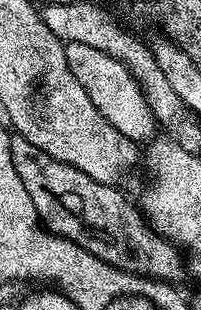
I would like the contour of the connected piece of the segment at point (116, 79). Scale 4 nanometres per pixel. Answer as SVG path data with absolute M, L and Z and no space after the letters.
M85 43L67 45L67 58L77 75L77 83L81 83L89 96L95 98L97 111L101 111L121 135L136 143L146 142L156 136L155 114L149 107L143 88L127 70L125 63L105 55L105 51L97 51L97 47L85 47Z

